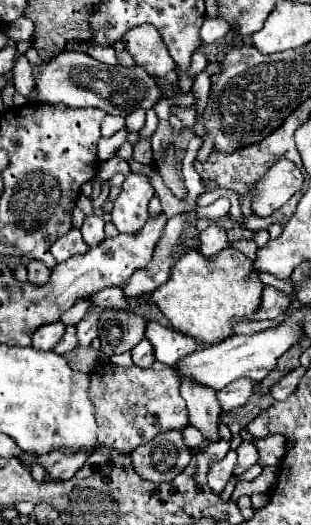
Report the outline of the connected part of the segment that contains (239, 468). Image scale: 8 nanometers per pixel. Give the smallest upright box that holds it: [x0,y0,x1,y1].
[234,442,258,476]

